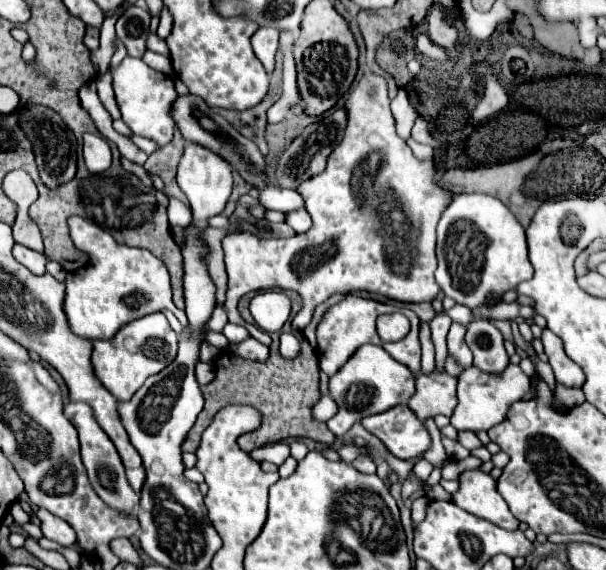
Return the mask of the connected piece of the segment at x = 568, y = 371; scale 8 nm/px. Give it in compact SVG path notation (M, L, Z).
M549 329L543 331L541 341L545 345L545 353L549 357L549 365L553 367L555 379L557 383L565 385L565 387L581 387L585 383L585 373L581 371L581 367L573 361L569 361L561 339L557 335L553 335Z

